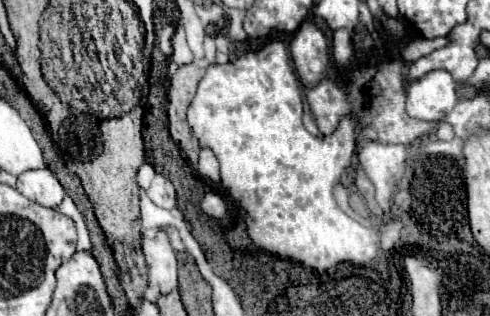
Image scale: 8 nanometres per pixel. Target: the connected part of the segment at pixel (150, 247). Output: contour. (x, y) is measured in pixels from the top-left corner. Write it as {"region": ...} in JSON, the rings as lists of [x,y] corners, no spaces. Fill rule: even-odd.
{"region":[[[158,229],[154,237],[142,237],[142,251],[148,265],[150,285],[158,285],[160,293],[170,293],[178,287],[176,279],[176,251],[170,245],[170,237],[164,229]]]}

